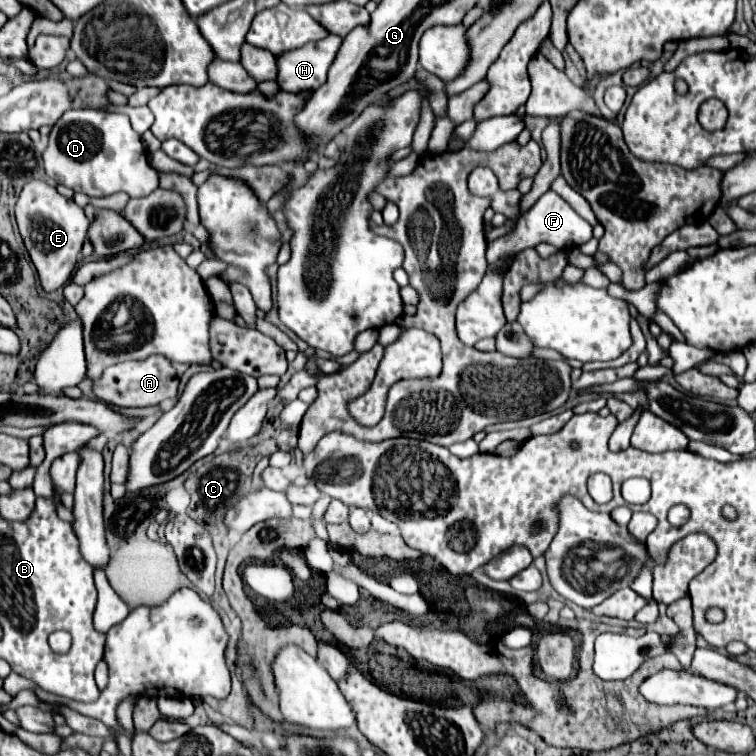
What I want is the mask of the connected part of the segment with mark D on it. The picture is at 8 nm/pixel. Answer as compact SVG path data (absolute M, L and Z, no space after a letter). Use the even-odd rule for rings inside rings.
M96 109L66 111L50 131L42 159L50 179L90 197L106 197L118 191L130 197L146 197L158 189L160 173L150 167L140 135L130 127L130 119L124 113L104 113Z

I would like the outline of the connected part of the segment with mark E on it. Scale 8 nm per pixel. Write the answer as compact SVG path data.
M30 181L18 197L16 221L20 227L20 235L24 239L24 245L30 253L30 259L38 271L42 289L56 291L70 279L78 263L78 255L82 251L82 243L90 227L90 221L84 215L84 209L78 207L72 199L62 197L56 191L56 187L48 185L46 181Z

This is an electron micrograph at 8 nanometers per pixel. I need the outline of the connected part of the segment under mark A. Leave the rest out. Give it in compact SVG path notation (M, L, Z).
M154 355L146 361L124 361L114 367L108 367L104 375L94 383L94 393L98 399L106 401L112 407L148 407L160 405L168 397L178 395L180 377L166 357Z

